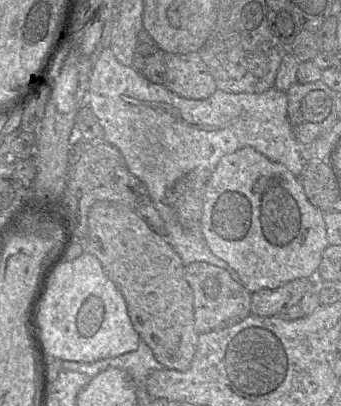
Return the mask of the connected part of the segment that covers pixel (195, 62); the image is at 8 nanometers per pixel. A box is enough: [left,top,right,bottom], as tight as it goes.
[164,52,217,99]

